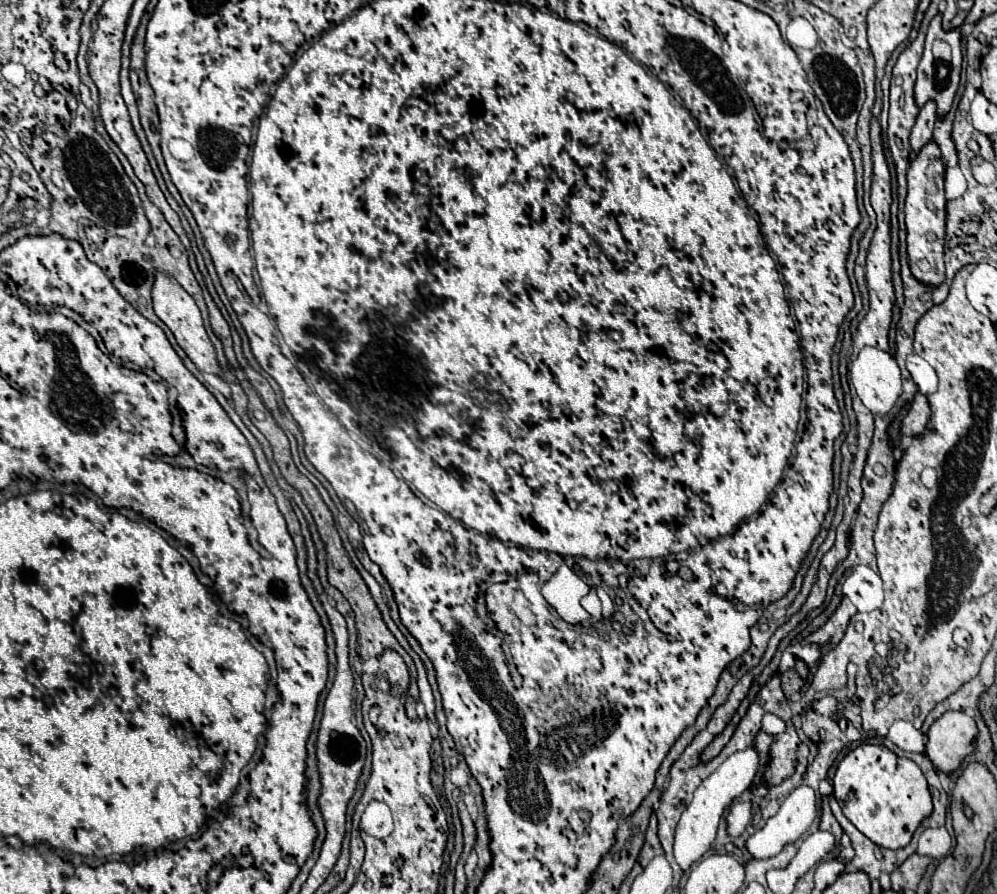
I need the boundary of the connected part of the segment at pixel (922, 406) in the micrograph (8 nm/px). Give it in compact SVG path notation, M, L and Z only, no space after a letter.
M916 394L914 402L908 408L908 414L904 416L904 420L900 422L900 436L902 438L916 438L922 436L926 430L926 424L930 420L930 406L926 396Z

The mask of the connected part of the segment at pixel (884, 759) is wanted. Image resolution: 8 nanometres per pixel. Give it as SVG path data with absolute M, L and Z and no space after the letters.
M860 744L848 752L836 768L832 786L844 816L882 848L904 848L920 822L932 814L932 796L918 764L896 756L886 746Z

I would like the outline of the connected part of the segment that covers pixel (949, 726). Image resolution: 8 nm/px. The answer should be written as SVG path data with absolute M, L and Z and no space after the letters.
M950 710L930 726L926 756L938 770L950 774L968 754L974 752L976 734L978 728L974 718L966 716L964 712Z

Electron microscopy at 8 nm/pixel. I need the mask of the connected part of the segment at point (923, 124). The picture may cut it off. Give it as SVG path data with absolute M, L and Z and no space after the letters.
M928 102L918 114L918 120L910 134L910 146L912 146L914 154L918 154L918 150L922 150L922 146L932 140L932 130L934 130L934 122L936 122L934 108L936 108L934 102Z

